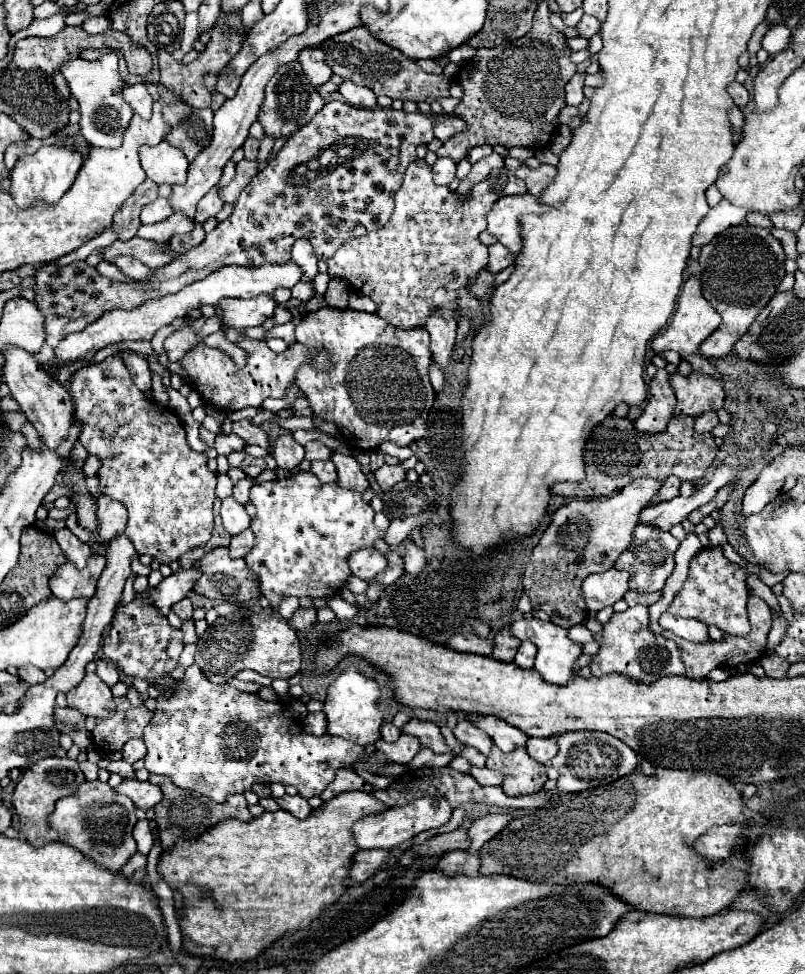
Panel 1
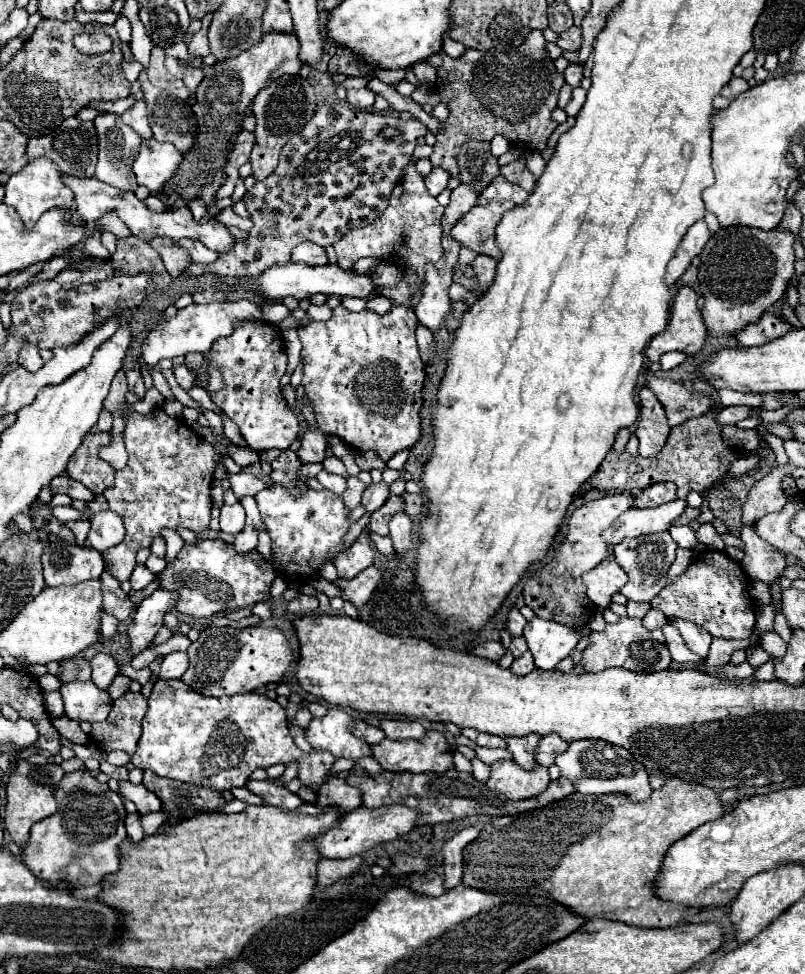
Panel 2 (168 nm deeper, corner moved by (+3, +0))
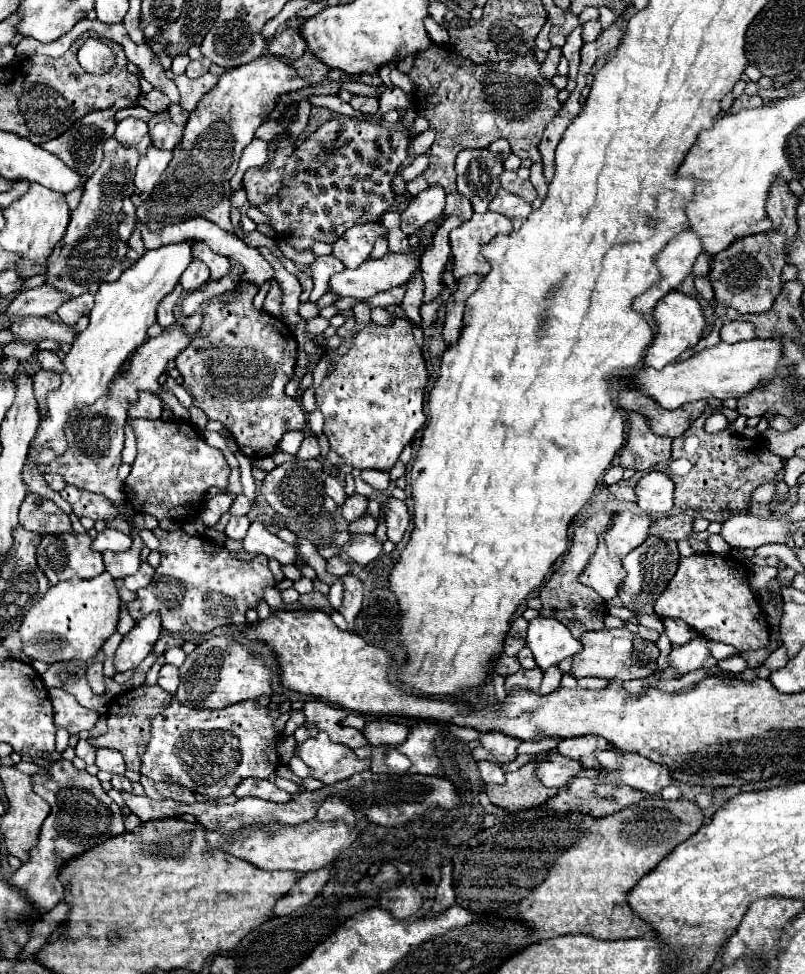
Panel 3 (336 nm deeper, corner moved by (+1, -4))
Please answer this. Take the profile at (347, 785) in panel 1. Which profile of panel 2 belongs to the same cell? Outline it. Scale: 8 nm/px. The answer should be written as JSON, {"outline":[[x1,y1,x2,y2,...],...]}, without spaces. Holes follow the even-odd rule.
{"outline":[[330,777,320,789,318,789,318,801,316,805,320,807,328,807,334,805,338,807,342,813,348,813,356,807,362,805,362,797,360,797,360,789,348,785,344,779,340,777]]}

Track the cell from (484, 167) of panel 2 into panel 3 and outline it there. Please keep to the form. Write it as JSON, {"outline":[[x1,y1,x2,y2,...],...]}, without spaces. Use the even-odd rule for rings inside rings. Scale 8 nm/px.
{"outline":[[466,149,456,157,458,193,466,195,476,213,486,213,500,189,502,161,488,149]]}

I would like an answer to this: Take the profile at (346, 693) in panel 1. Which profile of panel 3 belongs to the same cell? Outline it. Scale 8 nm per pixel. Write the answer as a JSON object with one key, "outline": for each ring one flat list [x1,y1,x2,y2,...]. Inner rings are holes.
{"outline":[[318,733,298,745,298,757,310,767,312,777,324,785,344,781,354,773,370,769,370,759,358,761,352,749,332,743,326,733]]}

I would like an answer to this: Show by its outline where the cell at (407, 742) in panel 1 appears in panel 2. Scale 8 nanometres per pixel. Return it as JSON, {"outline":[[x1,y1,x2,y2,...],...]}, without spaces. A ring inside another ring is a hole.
{"outline":[[428,731,428,737,420,741,384,739,378,745,372,745,372,755,386,771,444,773,452,769,453,753,450,743,436,731]]}

